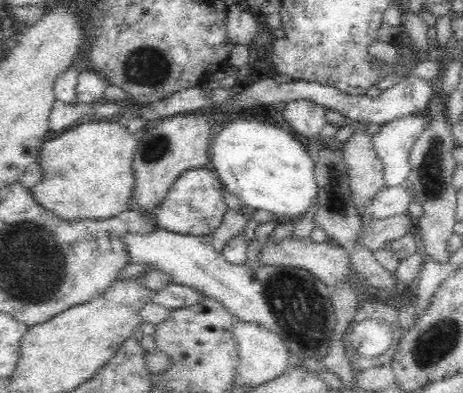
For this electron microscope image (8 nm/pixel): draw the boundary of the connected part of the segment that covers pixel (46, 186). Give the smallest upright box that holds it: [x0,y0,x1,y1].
[28,120,138,222]

